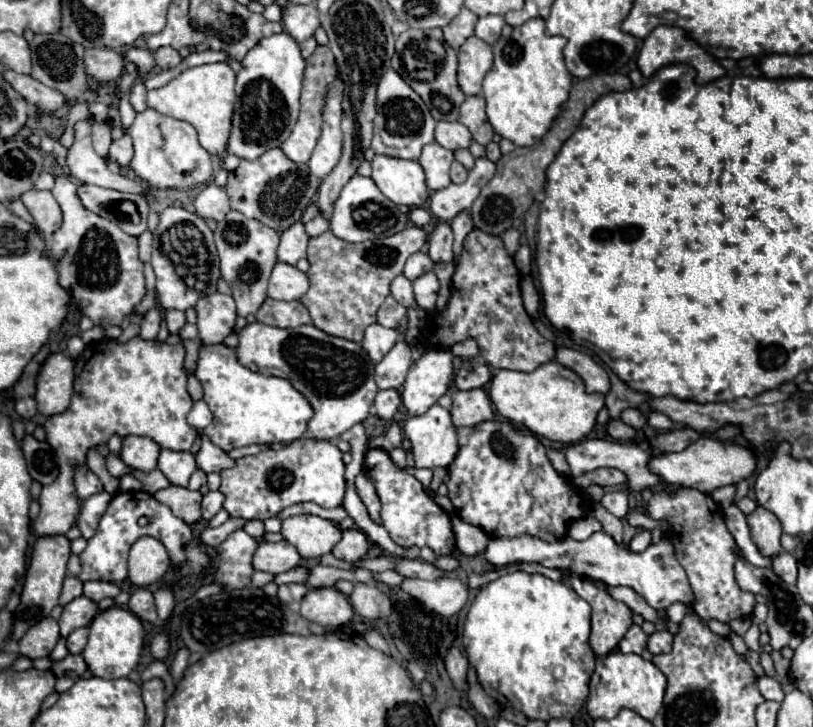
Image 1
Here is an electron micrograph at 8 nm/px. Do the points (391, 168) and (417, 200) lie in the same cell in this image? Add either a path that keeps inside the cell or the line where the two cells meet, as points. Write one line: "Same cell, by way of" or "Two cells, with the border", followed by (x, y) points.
Same cell, by way of (403, 184)

